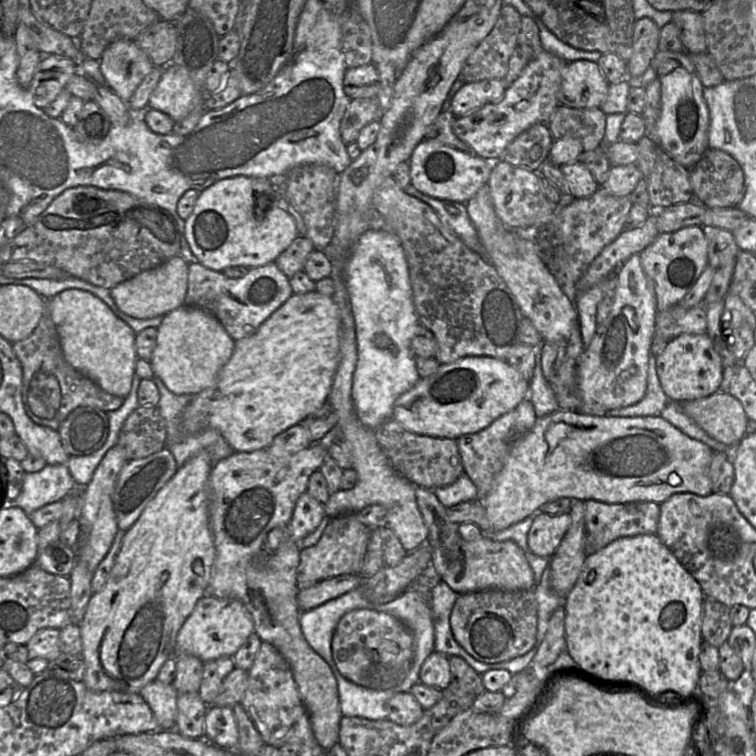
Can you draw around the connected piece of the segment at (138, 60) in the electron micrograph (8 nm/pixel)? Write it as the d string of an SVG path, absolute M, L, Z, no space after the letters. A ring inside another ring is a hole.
M127 39L109 44L98 62L108 87L126 103L154 67L135 41Z

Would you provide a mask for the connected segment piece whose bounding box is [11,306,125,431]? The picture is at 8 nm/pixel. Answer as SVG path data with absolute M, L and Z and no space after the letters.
M47 306L45 314L31 335L11 344L22 367L22 402L34 423L58 431L62 422L78 407L88 406L110 412L123 405L125 398L104 391L65 360L58 332L47 312Z

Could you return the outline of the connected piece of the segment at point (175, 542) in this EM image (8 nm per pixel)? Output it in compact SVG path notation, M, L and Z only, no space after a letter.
M206 450L199 451L196 455L178 467L173 477L157 492L155 497L147 504L136 522L125 532L121 547L115 557L107 582L100 592L93 593L86 607L84 617L80 622L82 639L81 657L85 664L85 673L82 682L92 691L118 691L123 693L136 693L148 683L156 680L164 663L175 655L176 638L185 620L193 611L196 603L204 596L204 591L209 583L211 567L215 560L215 546L209 524L209 476L213 461Z

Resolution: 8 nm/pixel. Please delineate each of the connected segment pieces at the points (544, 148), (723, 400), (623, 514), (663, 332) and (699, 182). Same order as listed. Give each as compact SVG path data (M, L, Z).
M536 123L521 132L507 145L500 160L537 172L547 160L553 142L548 125Z
M717 391L680 405L687 416L720 443L737 446L746 436L748 418L742 404L730 394Z
M593 499L585 503L586 537L584 551L586 557L596 553L612 541L621 537L642 534L656 534L658 528L660 505L651 501L608 504Z
M677 304L656 314L655 337L668 342L681 334L701 335L706 332L707 315L703 305L686 309Z
M708 149L689 169L693 194L706 208L733 208L742 200L745 190L740 165L728 153Z

